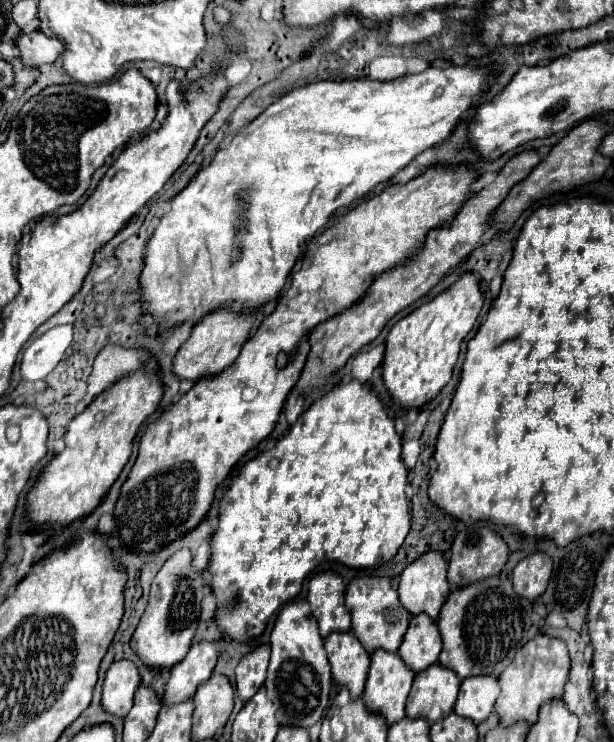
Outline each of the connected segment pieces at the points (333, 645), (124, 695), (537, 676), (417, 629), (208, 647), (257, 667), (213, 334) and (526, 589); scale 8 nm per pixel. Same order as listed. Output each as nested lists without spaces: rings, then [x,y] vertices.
[[[333,632],[325,640],[325,650],[331,664],[333,682],[339,688],[347,688],[351,698],[359,698],[367,680],[369,654],[353,632]]]
[[[131,660],[115,662],[109,668],[103,684],[101,704],[105,712],[117,718],[125,718],[133,706],[133,696],[135,696],[135,690],[139,688],[139,682],[141,682],[139,670]]]
[[[539,634],[533,640],[529,640],[521,650],[517,650],[515,660],[503,670],[499,676],[501,694],[495,704],[495,712],[499,714],[501,726],[513,726],[515,722],[529,722],[533,726],[537,722],[537,714],[541,704],[563,698],[563,688],[569,678],[571,670],[571,658],[567,644],[559,638],[551,638],[547,634]]]
[[[427,614],[413,616],[409,630],[403,638],[403,644],[399,648],[401,660],[405,660],[405,664],[409,664],[409,668],[417,674],[437,664],[439,652],[441,652],[441,634],[437,624]]]
[[[199,642],[191,646],[187,656],[171,668],[171,678],[165,686],[163,704],[177,704],[193,698],[199,684],[211,678],[217,664],[215,646],[209,642]]]
[[[263,644],[243,656],[235,670],[235,682],[237,682],[237,694],[243,702],[251,700],[255,692],[263,686],[265,674],[267,674],[267,664],[269,664],[269,646]]]
[[[221,308],[217,312],[207,314],[197,326],[193,326],[191,336],[187,342],[179,348],[175,360],[173,360],[173,372],[179,380],[191,380],[197,382],[205,376],[217,376],[223,372],[229,364],[233,364],[241,352],[241,346],[249,338],[249,328],[257,314],[233,314],[227,308]]]
[[[543,552],[523,558],[511,576],[513,588],[519,596],[525,596],[529,602],[535,602],[547,588],[551,576],[551,558]]]

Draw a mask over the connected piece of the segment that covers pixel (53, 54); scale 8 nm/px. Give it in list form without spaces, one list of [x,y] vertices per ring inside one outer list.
[[[35,30],[31,34],[21,34],[17,42],[23,52],[21,54],[23,64],[35,68],[43,64],[53,64],[61,56],[61,48],[65,48],[65,44],[61,44],[59,38],[47,36],[41,30]]]

